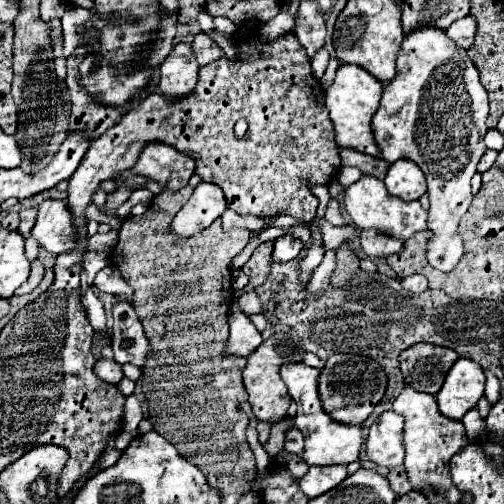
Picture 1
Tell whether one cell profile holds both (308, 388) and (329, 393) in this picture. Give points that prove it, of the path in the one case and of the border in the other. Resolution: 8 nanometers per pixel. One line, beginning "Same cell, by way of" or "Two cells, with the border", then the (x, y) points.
Two cells, with the border (320, 369), (318, 396), (320, 397), (324, 412), (332, 420), (340, 424), (348, 426), (361, 425)

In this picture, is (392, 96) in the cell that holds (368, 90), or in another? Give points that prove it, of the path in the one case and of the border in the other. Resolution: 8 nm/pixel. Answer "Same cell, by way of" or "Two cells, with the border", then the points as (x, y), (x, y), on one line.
Two cells, with the border (381, 157), (380, 149), (376, 146), (373, 137), (371, 119), (374, 112), (379, 108), (383, 86)

